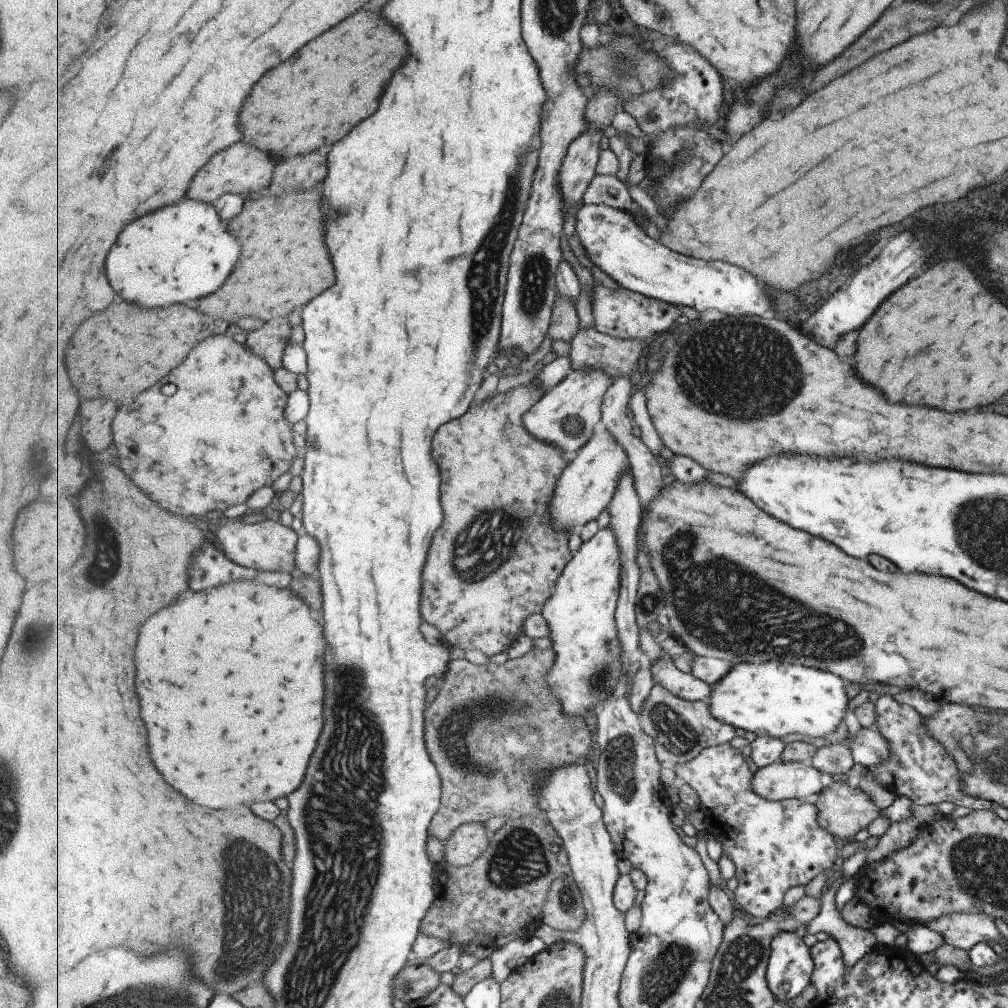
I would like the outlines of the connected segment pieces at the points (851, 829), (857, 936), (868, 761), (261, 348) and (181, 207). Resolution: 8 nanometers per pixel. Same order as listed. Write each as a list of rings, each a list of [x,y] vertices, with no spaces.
[[[842,778],[836,779],[830,786],[823,789],[821,793],[815,794],[811,800],[818,807],[818,823],[823,830],[830,831],[834,837],[841,843],[845,838],[851,839],[855,832],[866,829],[871,820],[879,817],[879,808],[873,804],[873,800],[861,792],[856,786],[849,788],[850,781]]]
[[[834,873],[820,894],[821,908],[816,919],[807,925],[808,932],[825,932],[834,938],[841,948],[842,958],[847,968],[855,966],[867,952],[875,946],[875,938],[870,930],[851,926],[843,921],[839,912],[835,910],[833,897],[837,888],[847,880],[847,877]]]
[[[854,725],[841,743],[849,746],[853,762],[863,765],[867,770],[883,762],[883,758],[889,758],[889,746],[885,738],[873,727],[862,728]]]
[[[288,317],[276,318],[259,330],[246,334],[245,344],[254,350],[255,354],[259,354],[259,358],[266,358],[271,370],[276,371],[283,366],[283,354],[287,342],[291,340],[291,330],[293,328]]]
[[[183,198],[155,214],[135,220],[107,258],[107,276],[127,302],[159,308],[187,304],[223,288],[241,258],[241,240],[229,232],[218,207]]]

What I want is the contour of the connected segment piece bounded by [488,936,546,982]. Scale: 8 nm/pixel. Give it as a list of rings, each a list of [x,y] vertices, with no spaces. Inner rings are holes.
[[[531,936],[526,941],[516,940],[497,948],[497,950],[493,949],[488,956],[491,960],[491,966],[493,966],[491,978],[495,978],[497,982],[503,982],[516,968],[515,961],[519,957],[530,959],[545,948],[541,939]]]

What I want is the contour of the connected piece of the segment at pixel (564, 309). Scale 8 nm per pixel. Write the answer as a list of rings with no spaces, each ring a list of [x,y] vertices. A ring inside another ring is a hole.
[[[558,294],[558,300],[555,301],[554,321],[551,322],[549,338],[551,341],[564,341],[572,343],[580,331],[580,316],[578,307],[571,300]]]

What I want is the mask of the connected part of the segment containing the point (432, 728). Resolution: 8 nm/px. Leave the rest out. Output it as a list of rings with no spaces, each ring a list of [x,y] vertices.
[[[535,648],[503,664],[477,665],[466,659],[451,661],[440,692],[427,708],[427,746],[445,776],[445,796],[431,824],[431,836],[441,838],[445,844],[466,822],[483,823],[493,816],[516,819],[537,814],[541,778],[559,766],[583,764],[593,742],[593,727],[586,717],[567,718],[561,700],[551,690],[547,674],[556,658],[555,650]]]

